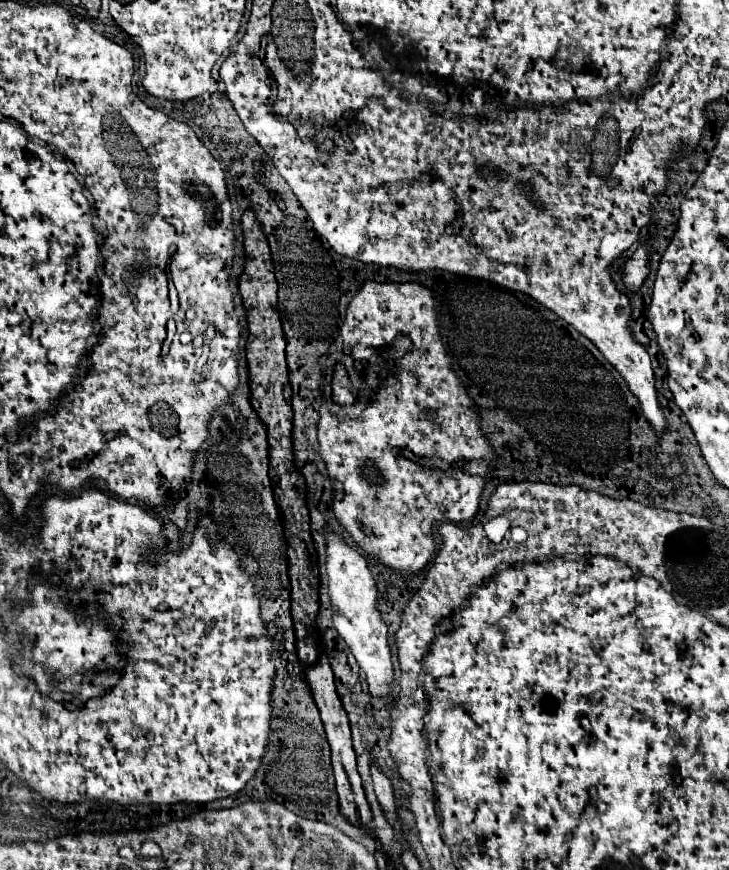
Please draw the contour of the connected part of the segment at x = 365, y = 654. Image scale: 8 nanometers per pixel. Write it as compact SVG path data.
M328 532L326 536L326 568L330 578L330 598L334 606L334 626L338 634L346 640L350 646L350 652L354 654L360 670L366 674L370 694L374 698L388 700L392 694L394 684L394 668L390 660L390 646L388 646L388 632L386 624L380 620L380 614L376 610L376 584L368 570L366 558L356 552L354 548L346 546L342 538Z

